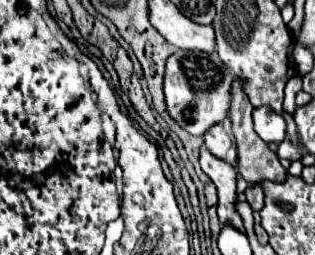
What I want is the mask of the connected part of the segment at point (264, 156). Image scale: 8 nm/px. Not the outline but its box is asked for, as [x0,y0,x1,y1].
[230,78,286,184]

